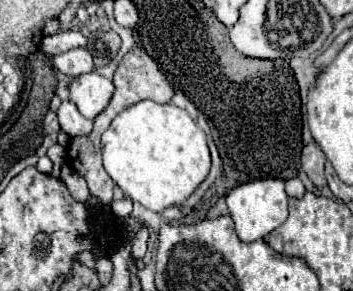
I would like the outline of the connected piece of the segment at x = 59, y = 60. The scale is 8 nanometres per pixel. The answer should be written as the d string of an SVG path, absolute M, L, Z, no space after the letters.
M73 48L63 54L57 54L57 56L53 56L53 64L59 68L59 72L63 72L67 76L81 76L95 68L93 56L85 48Z

